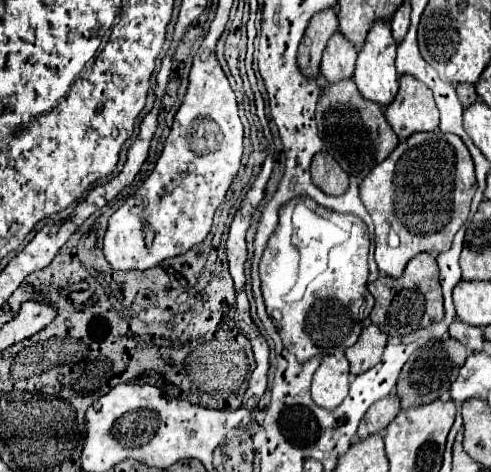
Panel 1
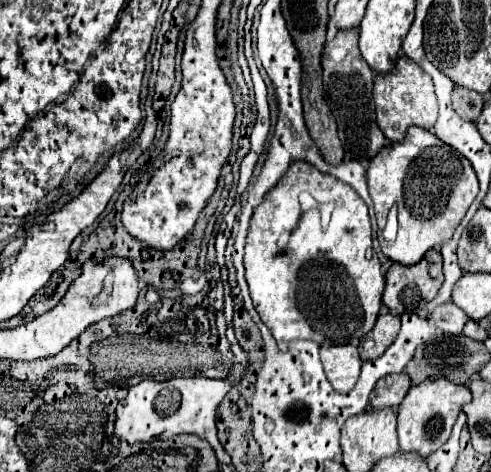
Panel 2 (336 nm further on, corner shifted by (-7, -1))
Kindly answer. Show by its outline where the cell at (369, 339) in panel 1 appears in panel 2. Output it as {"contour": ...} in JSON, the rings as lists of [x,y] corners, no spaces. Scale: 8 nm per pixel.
{"contour":[[[382,314],[378,316],[374,328],[360,340],[360,358],[362,360],[372,360],[378,358],[398,336],[400,330],[400,316],[398,314]]]}

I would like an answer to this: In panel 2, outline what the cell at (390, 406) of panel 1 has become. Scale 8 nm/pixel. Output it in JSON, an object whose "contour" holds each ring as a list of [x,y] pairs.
{"contour":[[[406,372],[384,376],[376,382],[376,388],[370,394],[370,406],[372,408],[398,408],[398,404],[404,400],[406,392],[410,388],[410,378]]]}

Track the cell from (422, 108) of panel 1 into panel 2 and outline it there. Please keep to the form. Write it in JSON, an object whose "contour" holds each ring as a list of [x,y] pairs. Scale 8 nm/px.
{"contour":[[[400,56],[396,60],[396,66],[392,72],[374,76],[372,98],[376,106],[376,122],[390,142],[404,140],[408,126],[420,126],[430,130],[438,116],[438,104],[434,96],[432,78],[416,62],[408,60],[406,56]]]}

